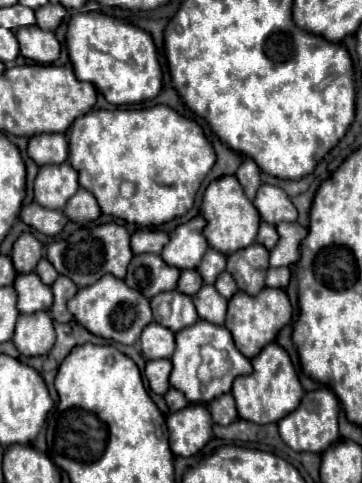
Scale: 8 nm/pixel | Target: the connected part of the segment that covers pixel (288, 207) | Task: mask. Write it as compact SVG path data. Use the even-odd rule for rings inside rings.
M262 184L256 192L254 204L256 204L262 220L268 224L274 224L274 226L280 222L296 222L296 218L298 218L296 206L288 198L288 194L278 186Z

